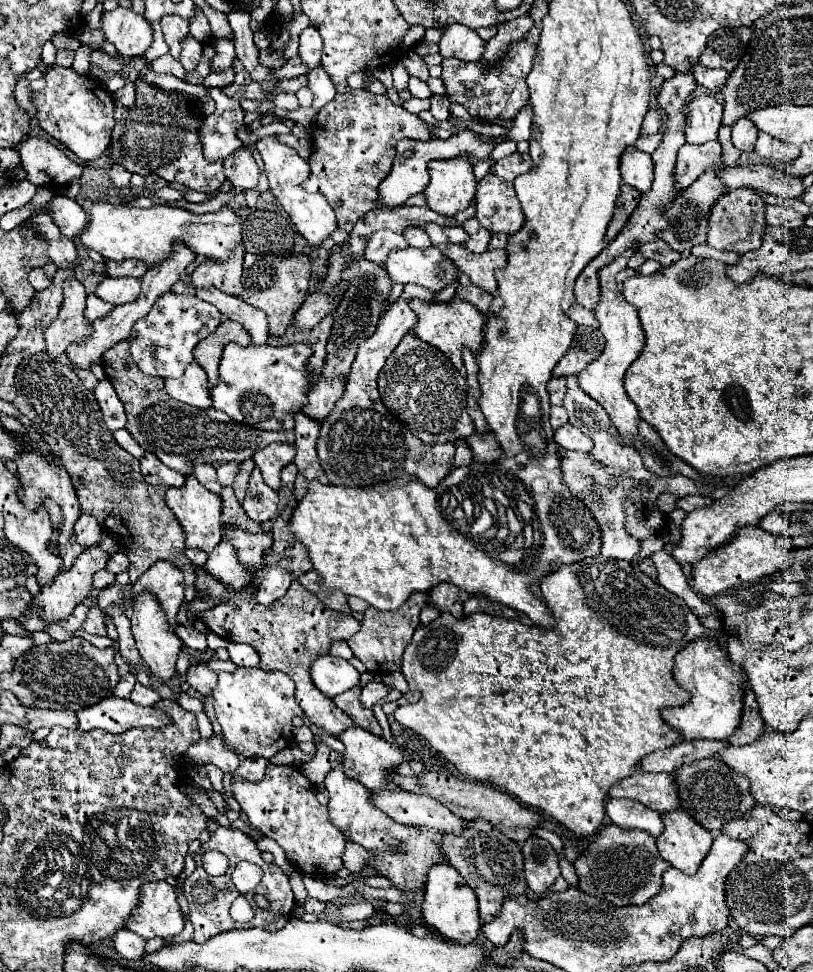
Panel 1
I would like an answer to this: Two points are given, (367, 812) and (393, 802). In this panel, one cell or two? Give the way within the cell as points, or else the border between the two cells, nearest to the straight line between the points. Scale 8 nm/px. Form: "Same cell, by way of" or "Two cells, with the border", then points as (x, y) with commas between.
Two cells, with the border (373, 793), (373, 803), (382, 812), (388, 814), (392, 820), (407, 827), (417, 828), (419, 831), (438, 831), (443, 833)

